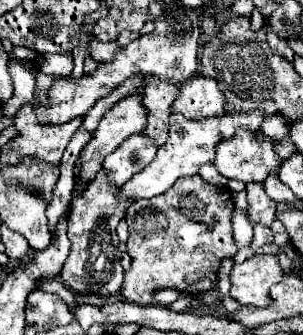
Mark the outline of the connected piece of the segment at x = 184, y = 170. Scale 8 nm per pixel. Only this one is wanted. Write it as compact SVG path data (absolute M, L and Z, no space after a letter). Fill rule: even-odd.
M226 111L222 117L206 117L206 119L184 119L182 115L170 115L170 131L168 131L168 141L158 149L154 161L146 165L138 175L134 175L130 181L124 183L122 187L122 197L130 197L132 201L144 199L144 197L156 197L164 191L168 191L176 179L180 177L190 177L196 175L200 165L212 163L214 161L214 147L222 139L230 139L238 127L248 127L248 129L260 129L264 121L262 111Z

